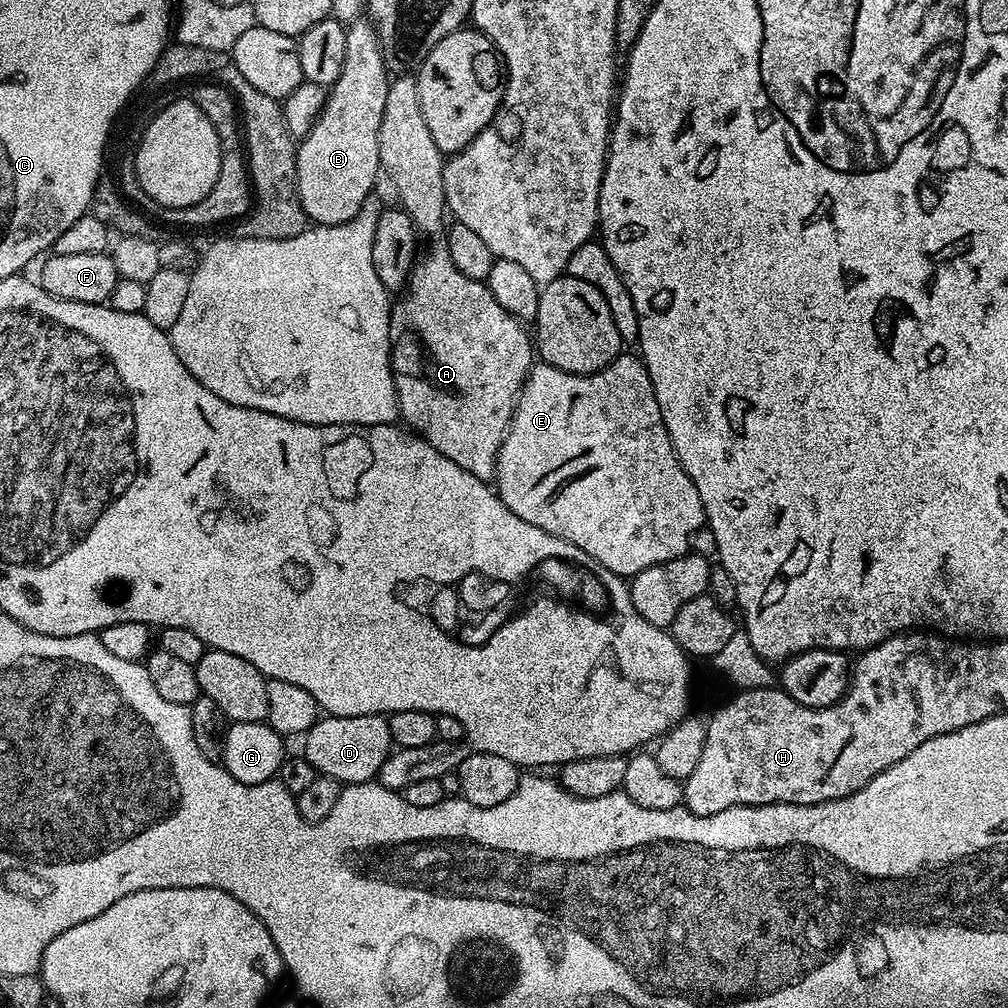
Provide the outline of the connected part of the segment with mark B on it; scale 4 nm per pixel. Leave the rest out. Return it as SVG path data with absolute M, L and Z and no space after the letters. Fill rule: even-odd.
M367 18L353 20L346 28L346 62L342 74L327 89L324 108L313 128L296 149L296 189L305 217L313 225L345 224L369 203L376 175L381 175L378 130L390 73L378 42L376 25Z

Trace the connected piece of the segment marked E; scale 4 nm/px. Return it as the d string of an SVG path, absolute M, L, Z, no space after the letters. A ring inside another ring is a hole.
M621 354L610 366L601 372L591 372L588 376L570 374L566 370L558 370L543 362L533 363L528 377L524 380L524 388L516 401L516 410L512 413L512 425L508 427L506 438L500 447L496 459L496 475L494 488L502 503L508 507L522 522L530 522L530 526L538 526L538 530L546 530L546 534L554 534L554 538L562 538L578 550L590 554L594 562L606 566L615 576L631 578L642 570L654 566L658 562L670 562L679 556L689 555L692 535L701 527L705 527L704 507L702 498L698 498L698 490L694 482L686 474L676 456L674 446L670 442L670 434L662 422L662 410L658 410L658 398L654 398L654 386L650 382L650 374L639 355Z

